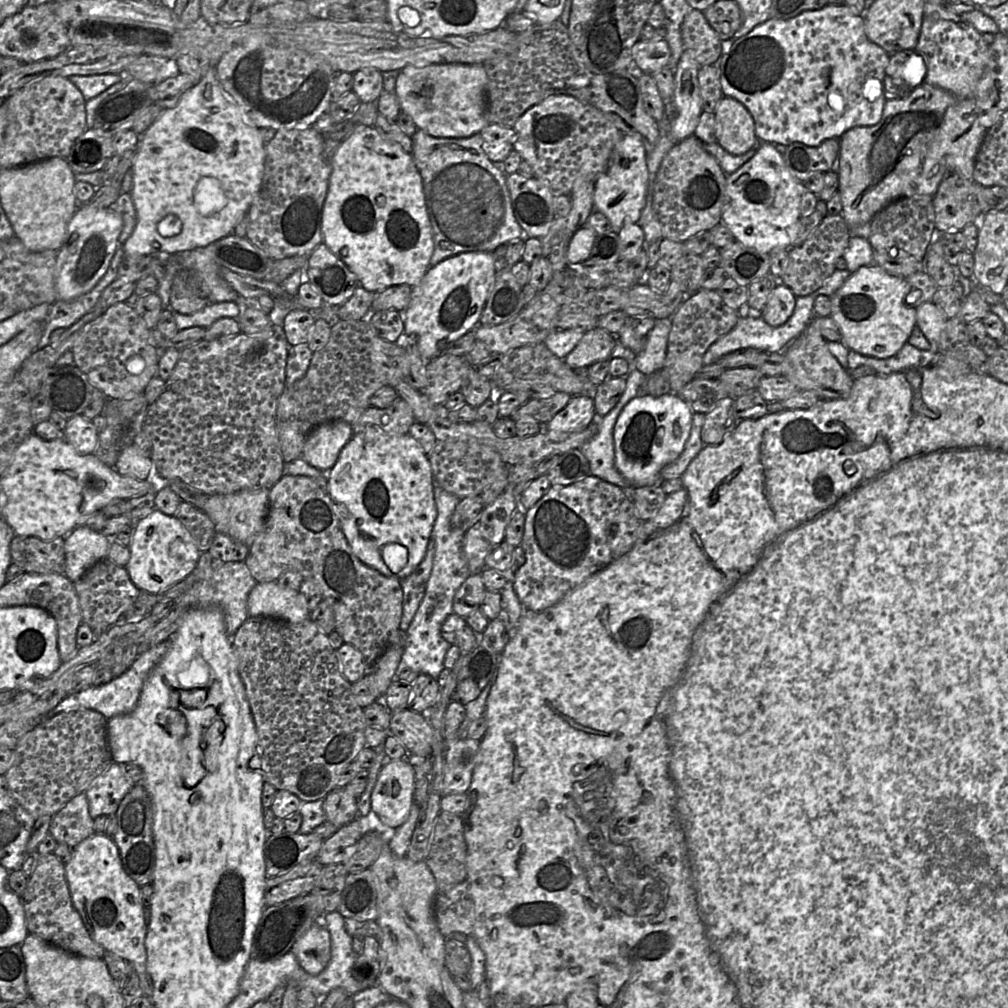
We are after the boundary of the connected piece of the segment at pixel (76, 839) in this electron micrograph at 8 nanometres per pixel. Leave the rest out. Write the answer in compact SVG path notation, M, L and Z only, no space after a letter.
M84 792L71 798L53 815L48 833L57 843L67 844L71 848L95 833Z

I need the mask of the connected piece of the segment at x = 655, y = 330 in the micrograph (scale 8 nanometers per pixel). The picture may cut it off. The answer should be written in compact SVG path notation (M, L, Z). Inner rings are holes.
M671 319L657 320L645 338L644 349L636 355L632 368L645 376L661 370L666 359L670 331Z

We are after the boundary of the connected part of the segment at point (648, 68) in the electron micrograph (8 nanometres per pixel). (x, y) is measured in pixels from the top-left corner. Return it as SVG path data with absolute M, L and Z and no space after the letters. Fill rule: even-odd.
M665 39L638 40L632 48L633 61L648 74L655 74L663 67L670 66L671 50Z

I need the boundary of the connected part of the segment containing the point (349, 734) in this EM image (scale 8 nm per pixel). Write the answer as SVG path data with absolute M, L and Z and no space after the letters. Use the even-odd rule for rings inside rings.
M257 617L248 618L231 639L238 661L238 672L245 687L258 737L257 753L251 758L250 767L254 770L260 769L263 780L273 785L277 790L289 791L301 801L324 800L327 794L335 788L339 775L366 746L364 709L356 702L351 691L351 684L340 673L336 650L331 646L328 636L323 634L310 619L295 624L280 619Z

